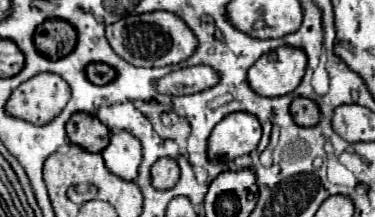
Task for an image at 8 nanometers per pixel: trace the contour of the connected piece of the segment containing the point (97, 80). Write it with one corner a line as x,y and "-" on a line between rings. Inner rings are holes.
90,63
86,67
86,77
94,85
106,85
106,83
116,79
116,71
110,65
106,65
106,63

